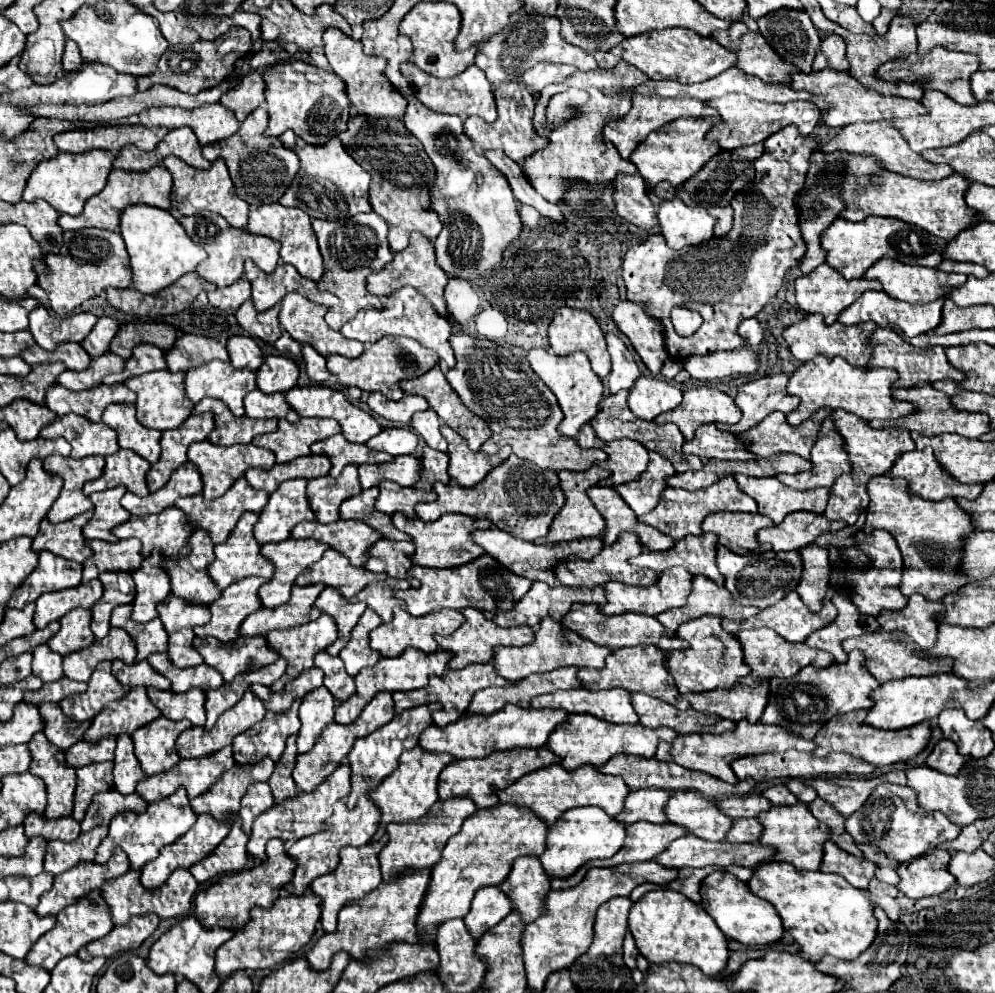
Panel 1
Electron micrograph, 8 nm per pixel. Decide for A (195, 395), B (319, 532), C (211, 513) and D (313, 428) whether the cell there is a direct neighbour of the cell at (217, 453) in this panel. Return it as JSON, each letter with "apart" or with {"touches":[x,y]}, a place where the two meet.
{"A":"apart","B":"apart","C":{"touches":[222,494]},"D":{"touches":[266,449]}}

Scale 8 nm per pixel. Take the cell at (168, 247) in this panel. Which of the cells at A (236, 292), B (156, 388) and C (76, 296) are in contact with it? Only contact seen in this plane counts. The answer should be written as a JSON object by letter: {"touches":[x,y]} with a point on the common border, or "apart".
{"A":"apart","B":"apart","C":{"touches":[128,257]}}

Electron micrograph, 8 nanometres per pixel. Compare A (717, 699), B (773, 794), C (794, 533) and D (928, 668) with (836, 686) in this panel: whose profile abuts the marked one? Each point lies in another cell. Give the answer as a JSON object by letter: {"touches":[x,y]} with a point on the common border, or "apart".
{"A":{"touches":[767,700]},"B":"apart","C":"apart","D":{"touches":[864,665]}}

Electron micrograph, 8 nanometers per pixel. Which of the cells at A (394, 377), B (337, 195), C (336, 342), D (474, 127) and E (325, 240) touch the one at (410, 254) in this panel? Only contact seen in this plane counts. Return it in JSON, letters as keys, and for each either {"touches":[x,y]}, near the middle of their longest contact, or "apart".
{"A":"apart","B":"apart","C":"apart","D":"apart","E":{"touches":[376,272]}}

